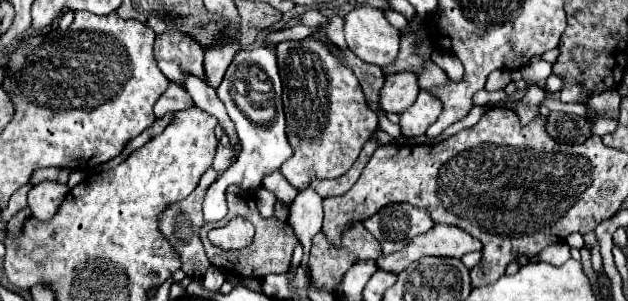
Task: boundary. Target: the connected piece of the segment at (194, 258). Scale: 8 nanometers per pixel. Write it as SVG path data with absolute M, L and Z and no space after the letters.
M208 168L198 184L198 188L194 190L192 196L184 198L182 202L174 202L172 206L168 206L162 214L160 214L160 232L164 234L164 238L174 246L174 250L180 254L180 262L182 262L182 270L186 272L186 276L190 278L202 278L202 274L206 274L206 270L210 268L210 260L204 252L202 240L200 240L200 228L204 226L204 218L202 218L202 204L204 204L204 196L206 190L216 182L218 172L214 168Z

